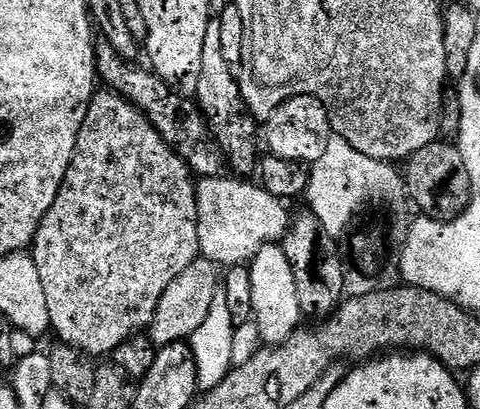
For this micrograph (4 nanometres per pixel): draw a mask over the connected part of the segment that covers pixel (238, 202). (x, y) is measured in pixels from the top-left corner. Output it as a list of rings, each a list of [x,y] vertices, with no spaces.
[[[221,175],[198,178],[197,185],[197,232],[199,233],[200,254],[211,262],[228,269],[245,265],[261,247],[284,240],[291,222],[282,200],[271,197],[256,182],[241,177]]]

